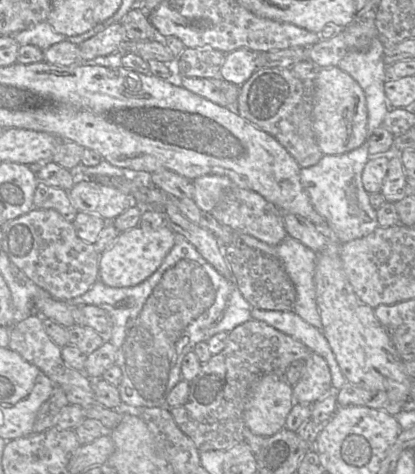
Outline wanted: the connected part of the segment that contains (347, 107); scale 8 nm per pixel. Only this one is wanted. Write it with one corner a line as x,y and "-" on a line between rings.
338,66
321,68
313,82
312,128
323,155
339,155
360,147
367,133
367,106
360,85

